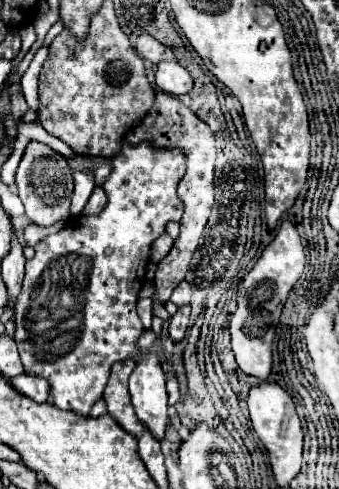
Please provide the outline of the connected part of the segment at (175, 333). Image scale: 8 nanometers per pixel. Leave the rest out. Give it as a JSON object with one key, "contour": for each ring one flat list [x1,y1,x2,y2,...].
{"contour":[[180,307,178,309,178,313,172,317,172,321,170,321,170,327,168,327,168,331,170,331,170,339,172,341,182,341,184,339,184,333,186,333,186,329,189,327,190,322,190,314,191,307]]}

